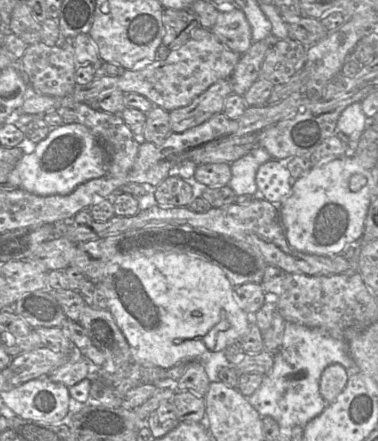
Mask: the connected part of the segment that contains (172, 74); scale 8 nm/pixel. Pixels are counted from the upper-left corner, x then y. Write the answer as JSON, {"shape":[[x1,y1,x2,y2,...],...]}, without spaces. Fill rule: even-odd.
{"shape":[[199,26,190,33,188,40,181,47,171,50,164,60,155,59,137,70,126,69,117,76,95,77,87,84,76,84,72,93,64,97,43,94,28,95,20,107,20,112,43,116,48,111,62,107,73,108,74,104,89,101,106,88,117,88,124,93,141,94,154,105,170,112,173,109,189,105,217,81,230,79,240,56,226,48,210,29]]}

